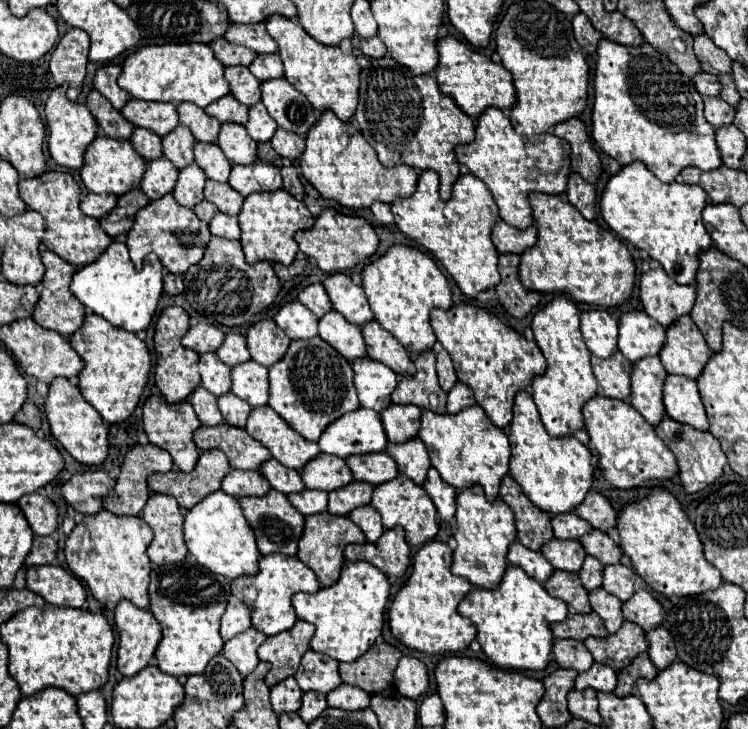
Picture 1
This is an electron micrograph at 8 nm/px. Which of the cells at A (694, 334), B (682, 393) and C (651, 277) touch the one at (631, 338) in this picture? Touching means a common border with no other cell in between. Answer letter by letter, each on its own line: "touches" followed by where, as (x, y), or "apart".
A: touches (664, 341)
B: apart
C: touches (654, 319)

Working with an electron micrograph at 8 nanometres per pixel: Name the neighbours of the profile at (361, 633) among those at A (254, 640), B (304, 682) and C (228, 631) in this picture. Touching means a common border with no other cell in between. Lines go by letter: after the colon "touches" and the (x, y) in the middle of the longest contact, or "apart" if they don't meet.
A: apart
B: touches (325, 654)
C: apart

